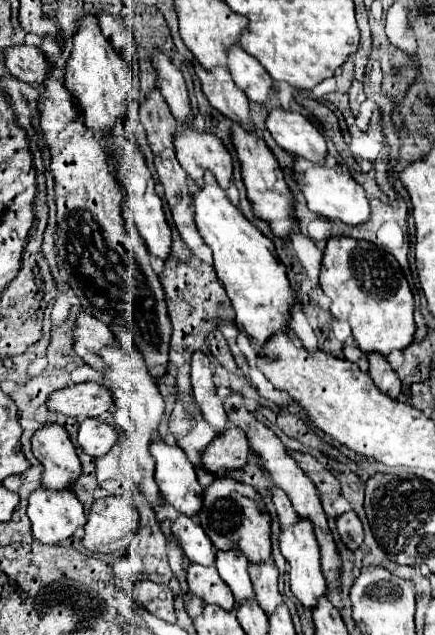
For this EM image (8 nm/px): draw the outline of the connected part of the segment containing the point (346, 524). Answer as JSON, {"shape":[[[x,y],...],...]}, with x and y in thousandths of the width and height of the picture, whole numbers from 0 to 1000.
{"shape":[[[807,803],[775,816],[775,835],[802,866],[821,866],[834,857],[834,828],[825,813]]]}

